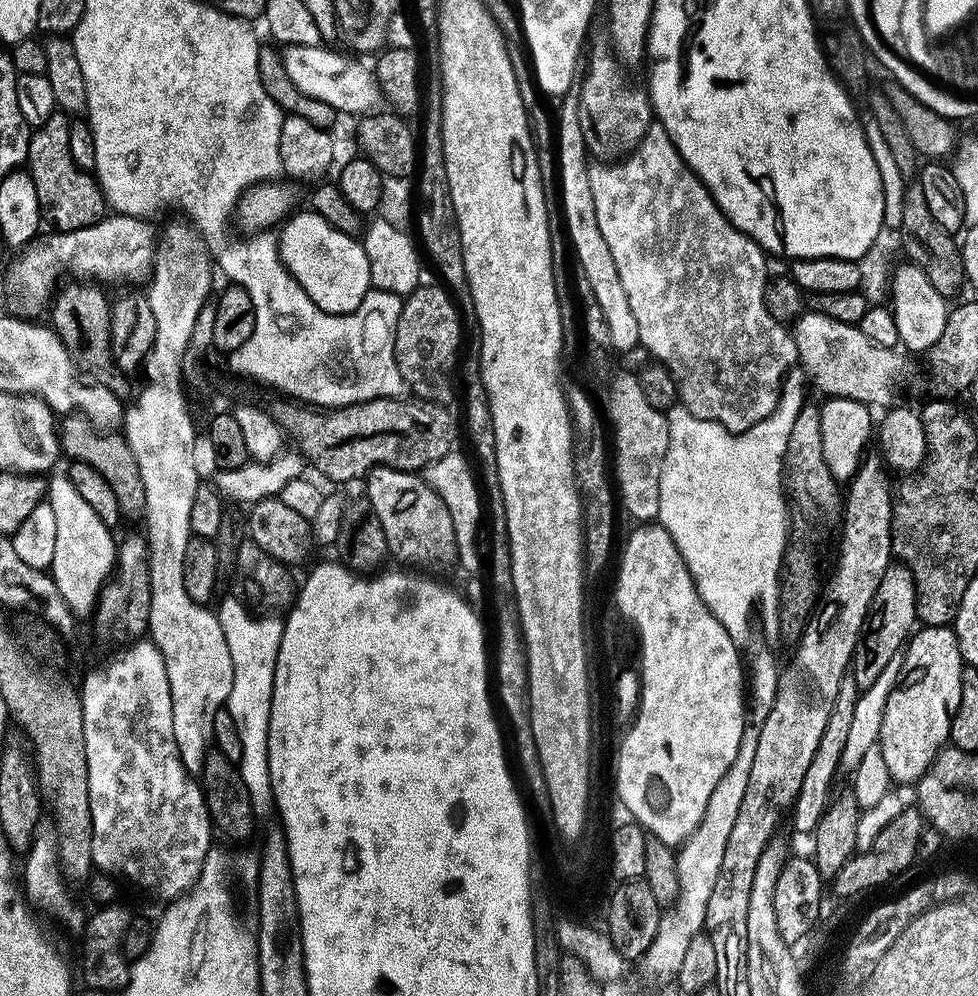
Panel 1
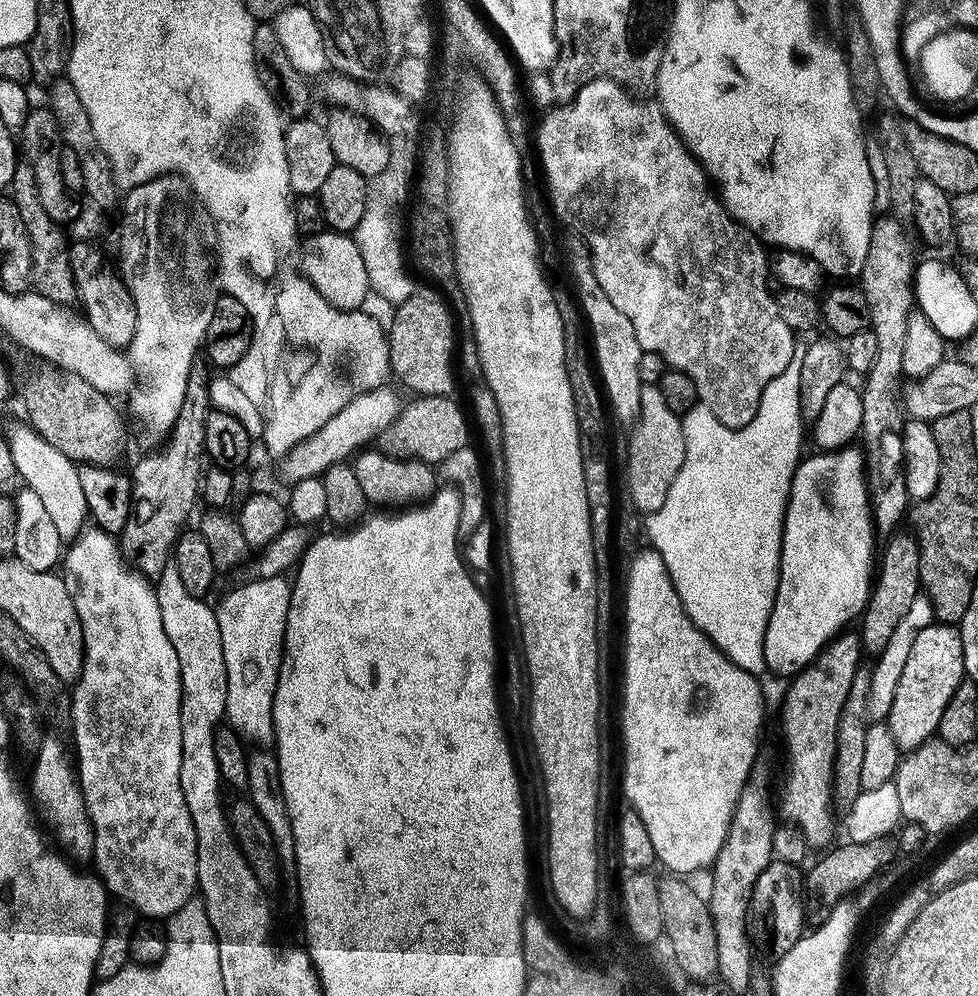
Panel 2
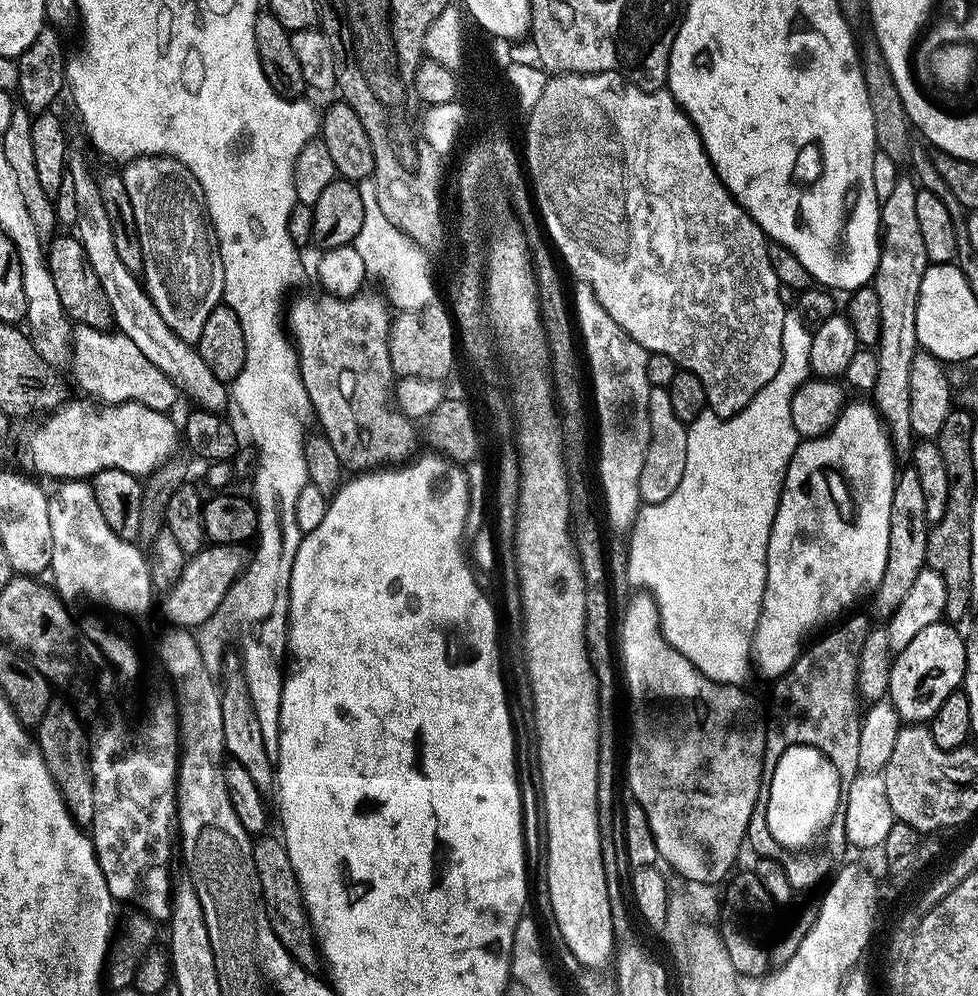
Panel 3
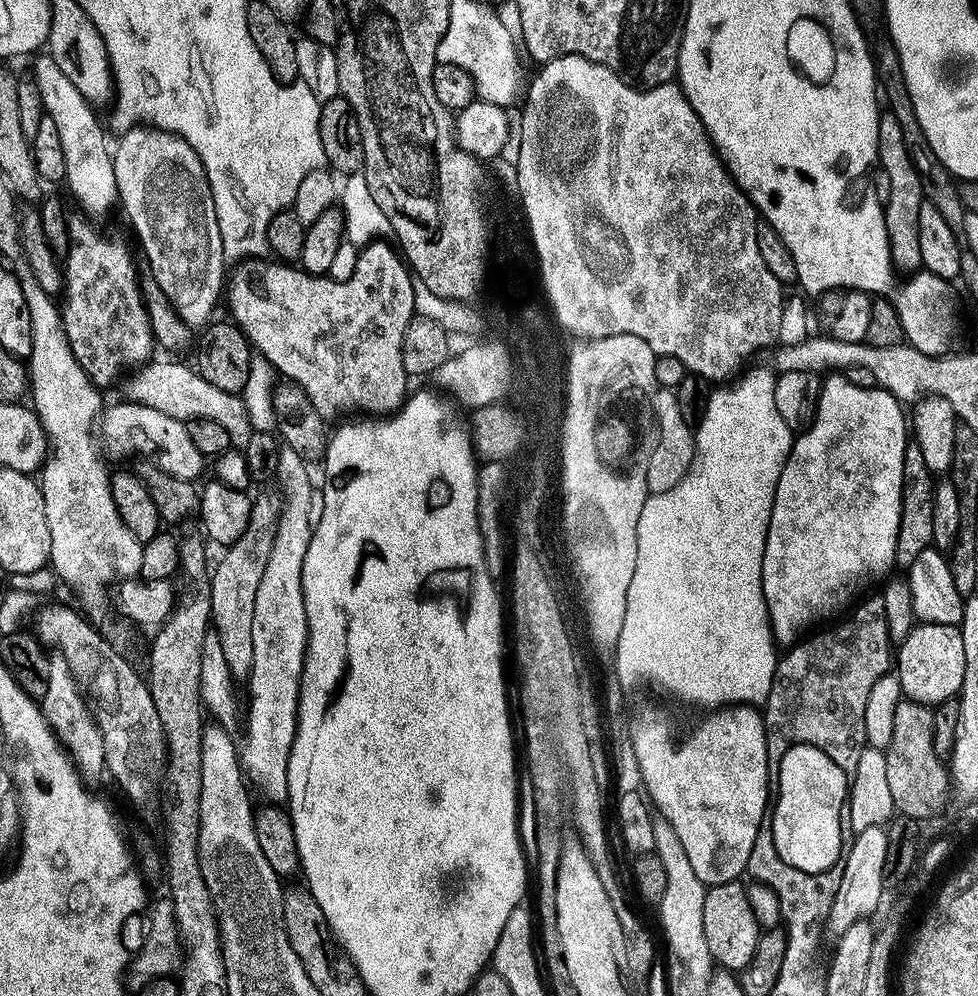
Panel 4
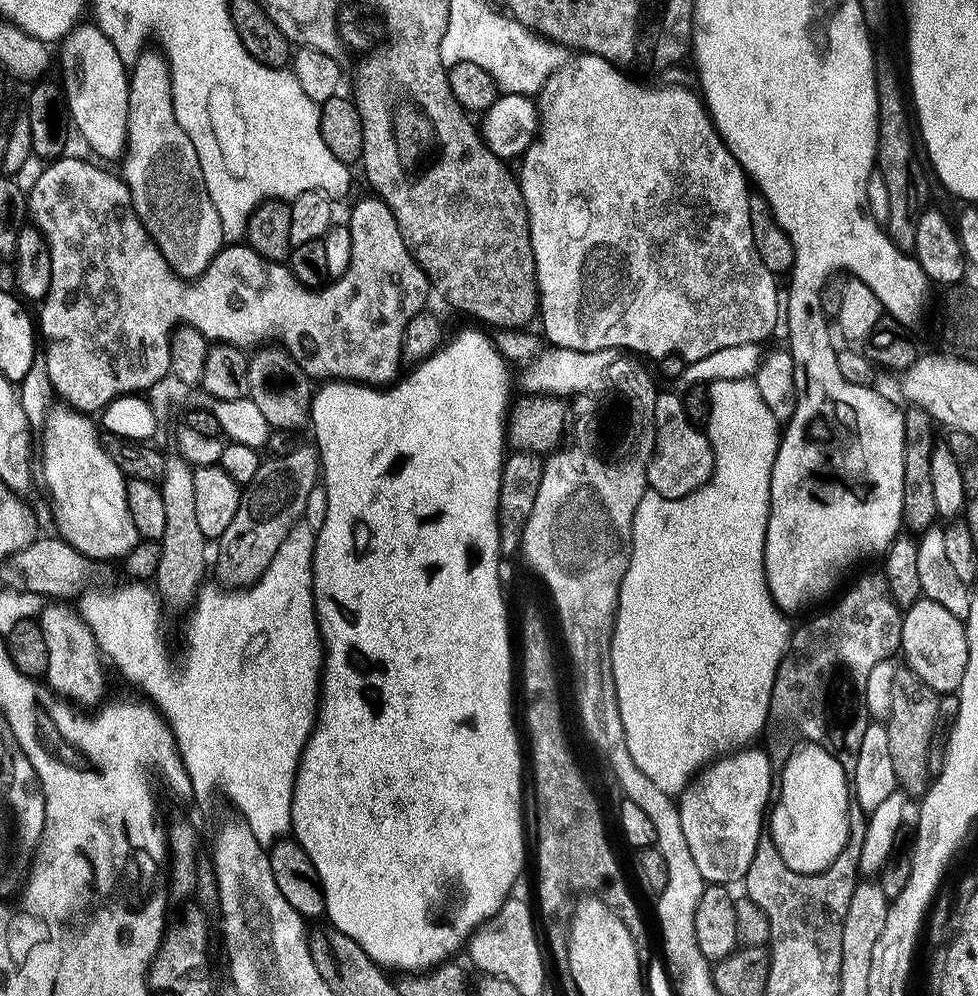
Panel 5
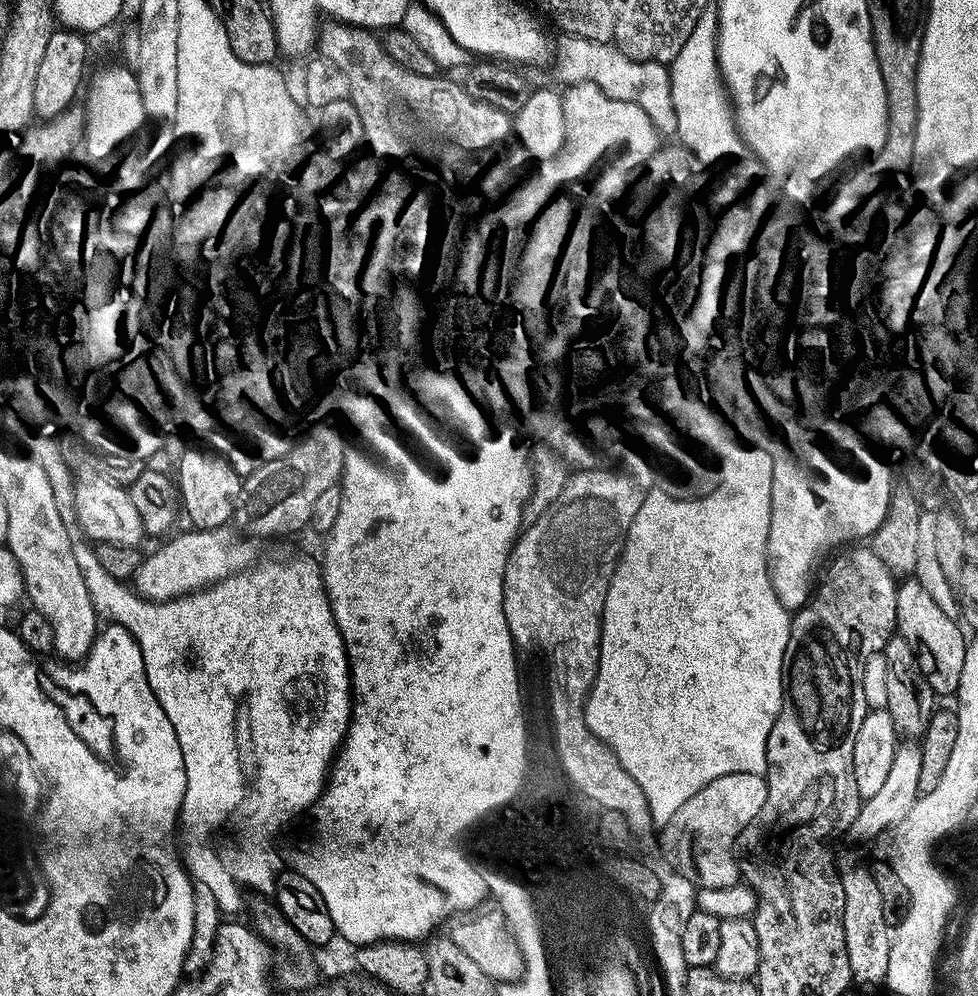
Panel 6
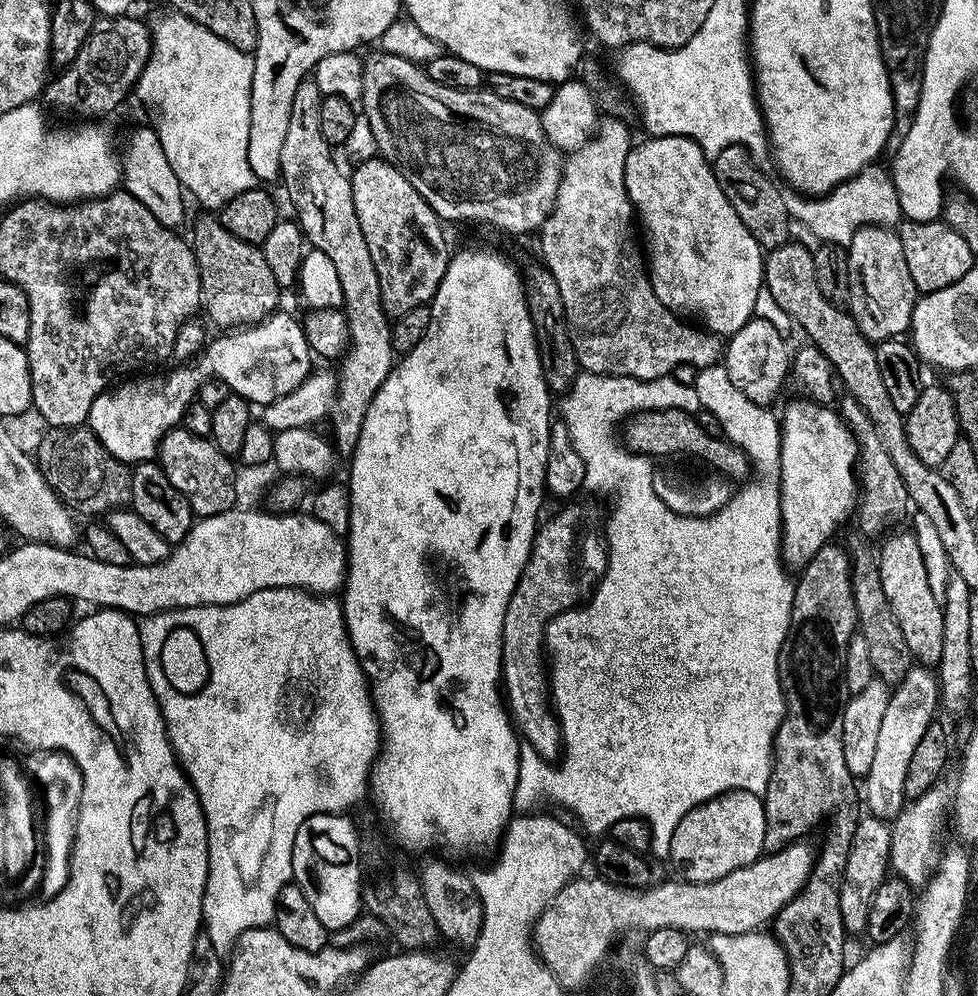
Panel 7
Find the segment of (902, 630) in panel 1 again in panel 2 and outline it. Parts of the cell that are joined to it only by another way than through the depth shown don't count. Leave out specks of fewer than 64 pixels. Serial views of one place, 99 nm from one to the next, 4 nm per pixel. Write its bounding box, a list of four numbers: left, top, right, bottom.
[858,530,922,658]

